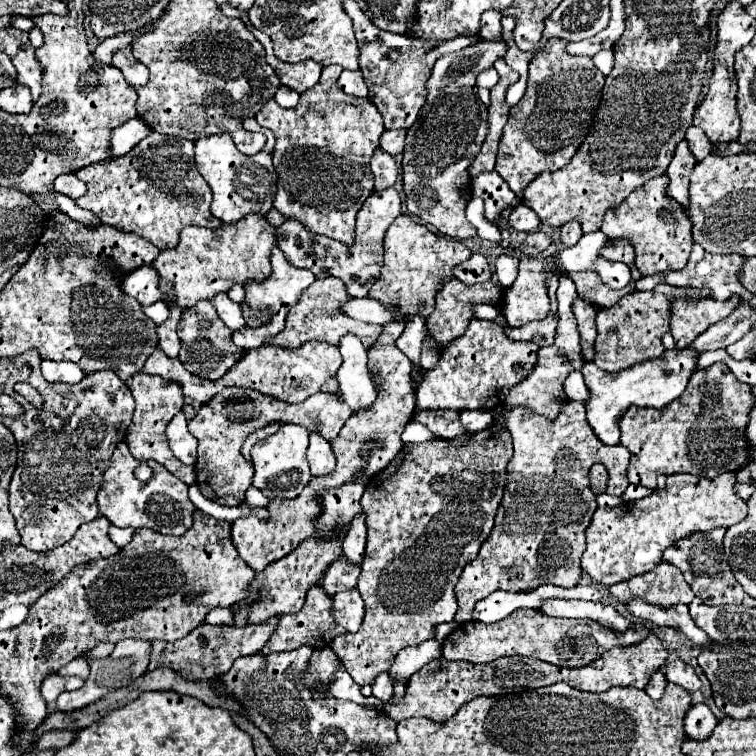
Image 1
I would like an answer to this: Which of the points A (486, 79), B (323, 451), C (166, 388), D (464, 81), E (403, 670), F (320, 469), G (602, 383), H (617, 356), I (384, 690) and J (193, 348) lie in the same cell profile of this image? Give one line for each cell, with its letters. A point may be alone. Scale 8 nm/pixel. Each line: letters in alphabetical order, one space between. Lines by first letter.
A
B F
C
D
E
G
H
I
J

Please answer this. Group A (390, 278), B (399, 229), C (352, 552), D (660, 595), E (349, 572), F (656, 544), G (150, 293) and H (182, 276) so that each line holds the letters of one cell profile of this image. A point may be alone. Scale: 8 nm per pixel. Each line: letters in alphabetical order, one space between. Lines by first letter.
A B
C
D
E
F
G
H

